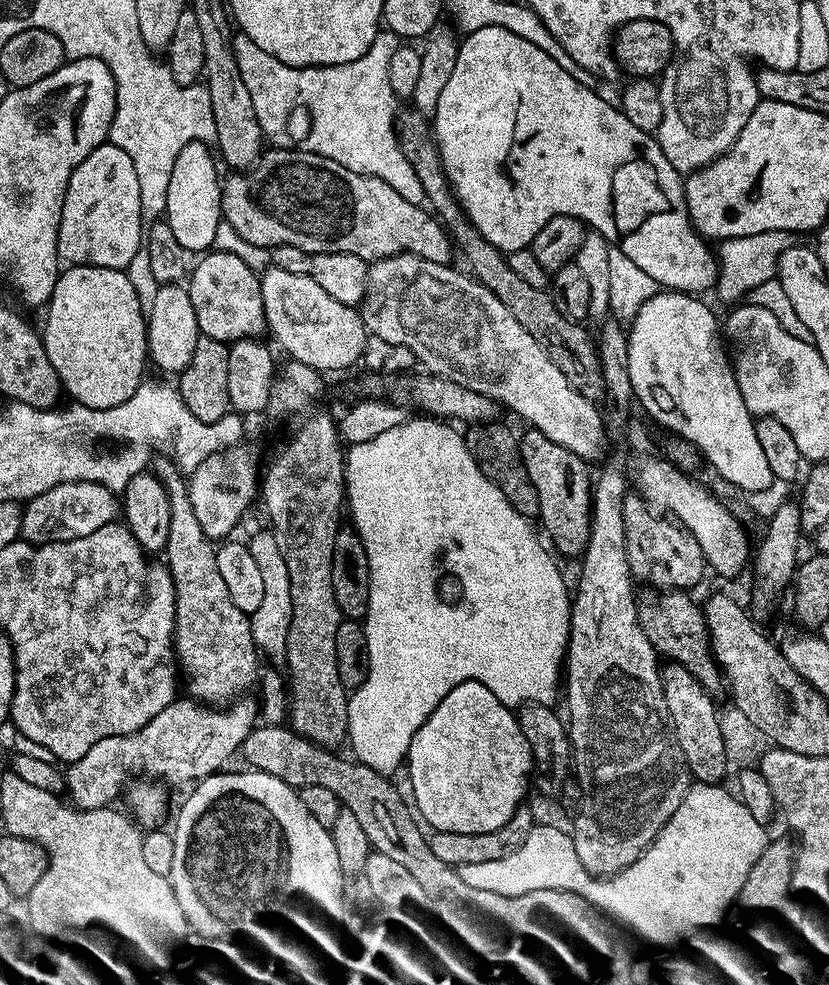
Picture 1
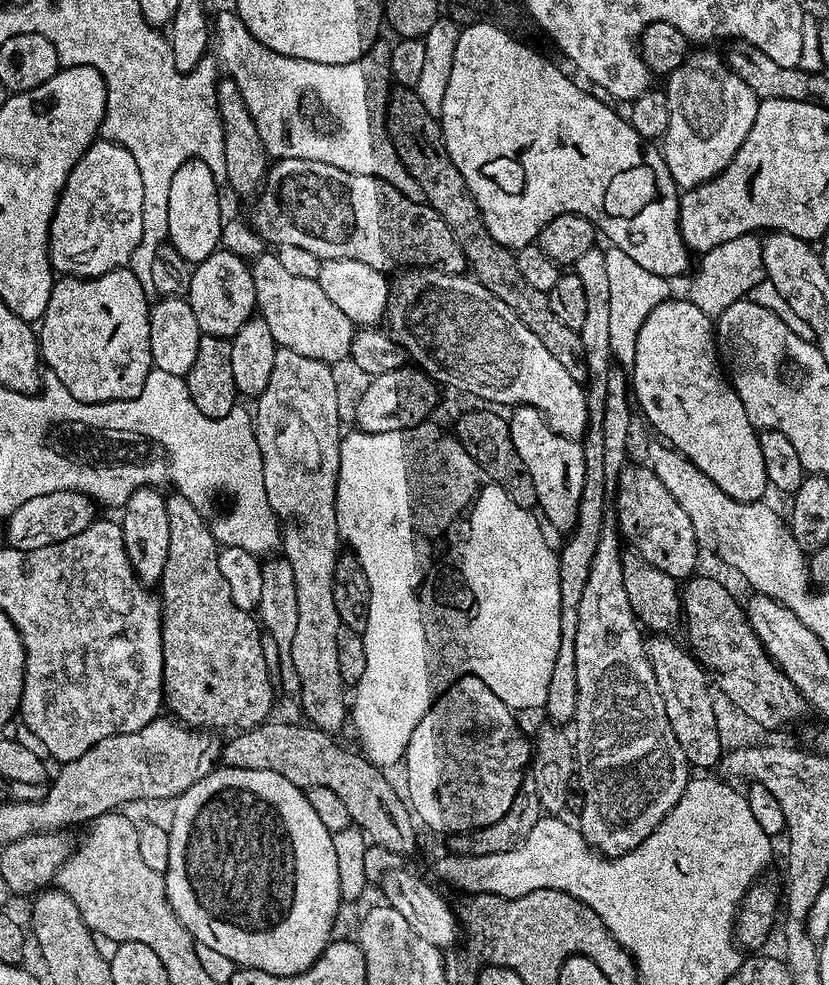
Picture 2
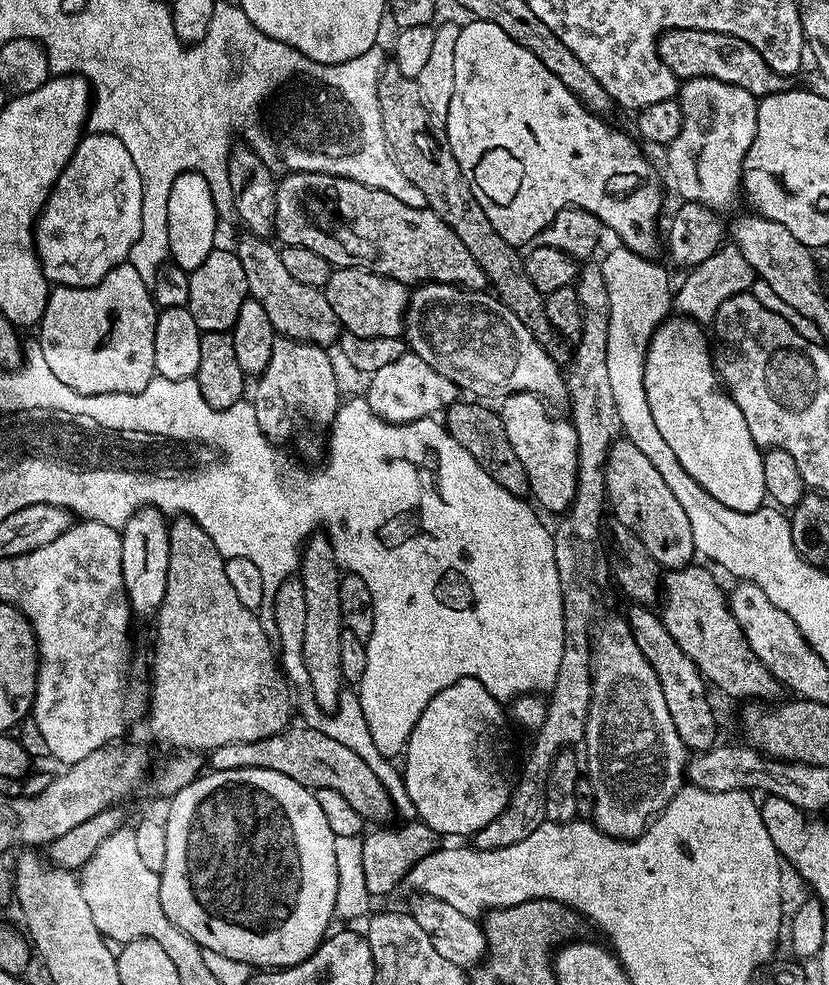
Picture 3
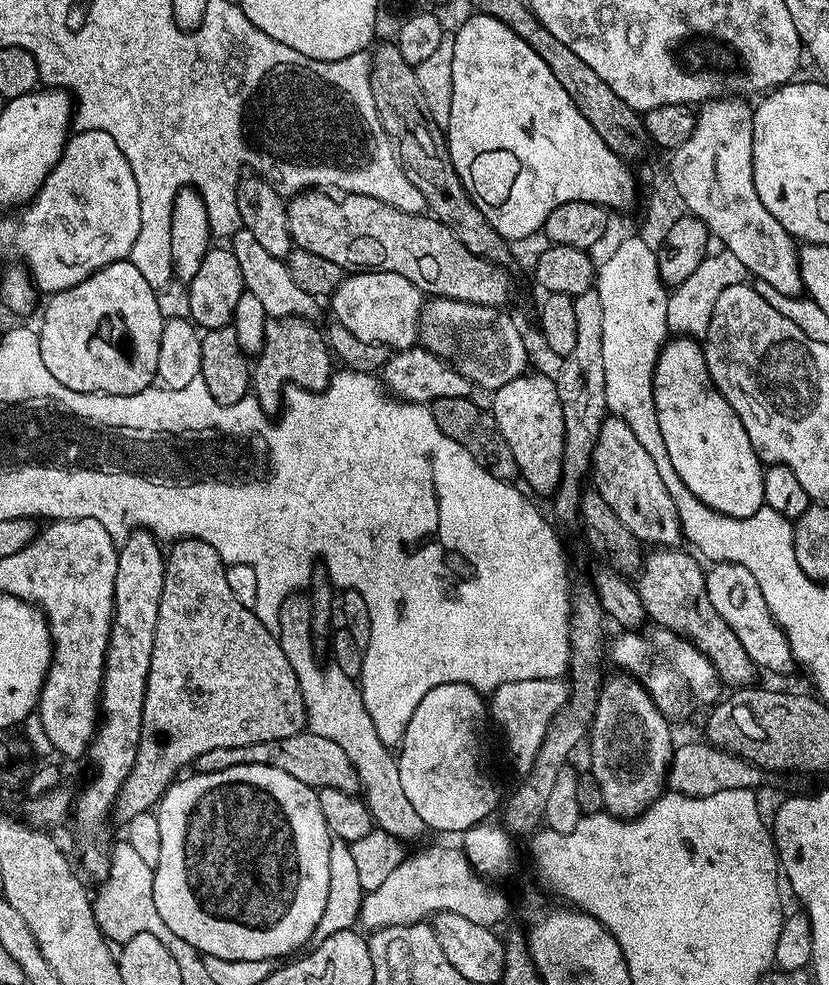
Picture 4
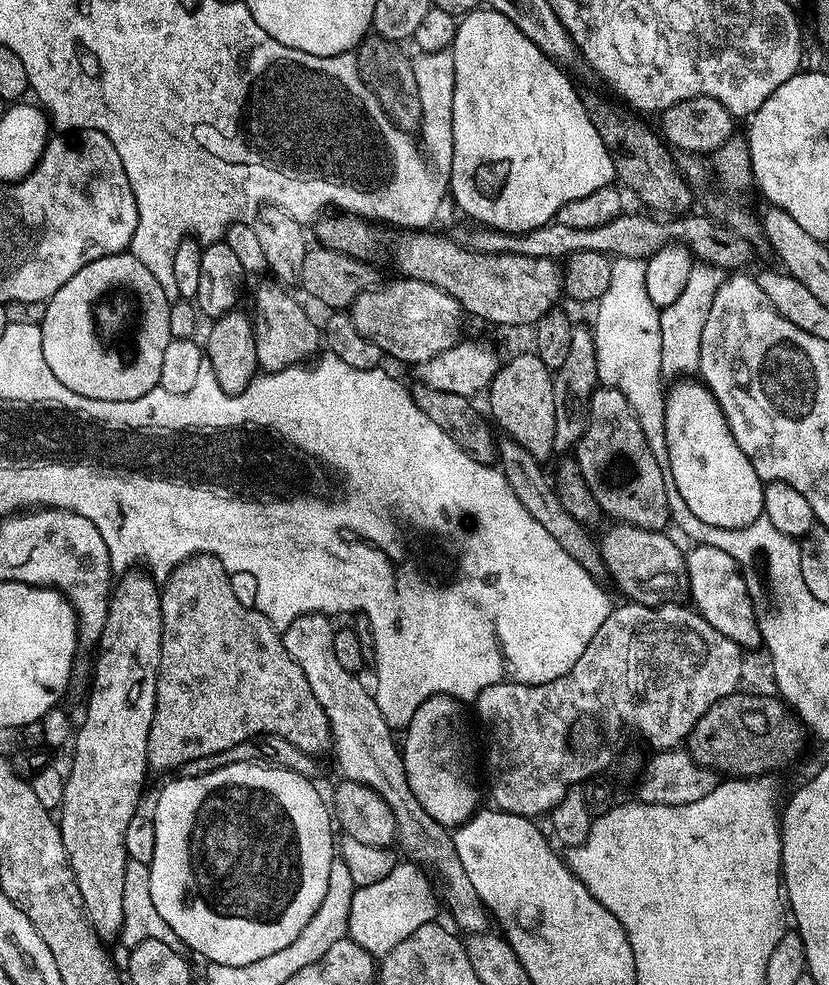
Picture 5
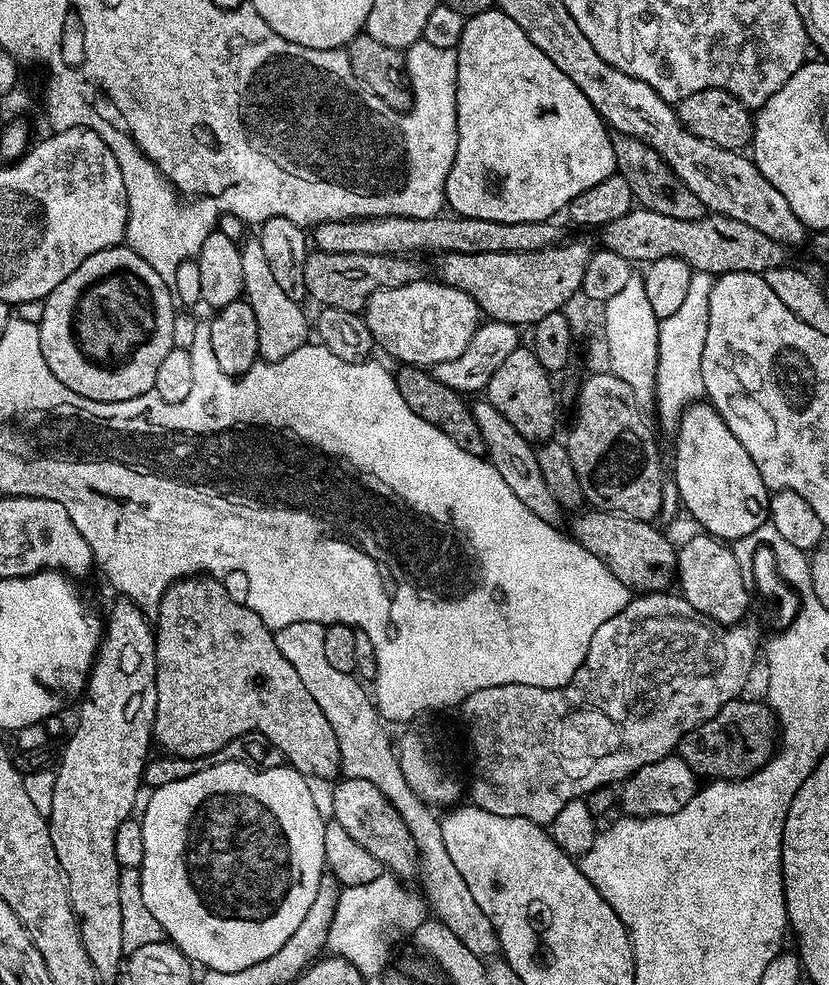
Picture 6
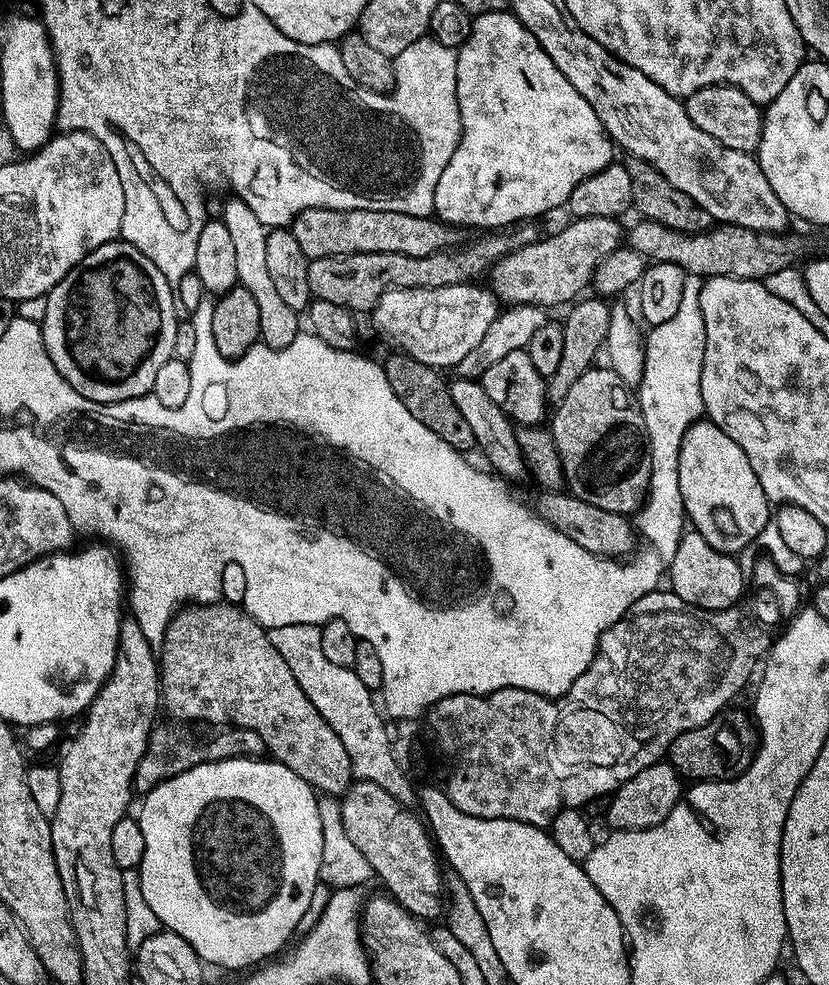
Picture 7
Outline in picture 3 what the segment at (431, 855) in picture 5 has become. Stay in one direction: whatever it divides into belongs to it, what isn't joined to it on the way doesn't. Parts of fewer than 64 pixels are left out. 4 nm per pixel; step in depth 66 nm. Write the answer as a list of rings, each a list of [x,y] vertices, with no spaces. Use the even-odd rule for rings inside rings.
[[[289,578],[280,584],[278,591],[272,597],[272,616],[275,618],[274,634],[280,651],[281,668],[284,670],[288,680],[289,687],[293,690],[298,712],[302,714],[303,725],[307,728],[318,730],[337,739],[342,746],[349,747],[354,754],[358,754],[366,766],[376,774],[378,782],[387,790],[392,800],[392,807],[397,813],[411,817],[413,815],[410,794],[406,794],[404,777],[401,771],[396,768],[391,759],[383,756],[373,744],[373,738],[370,737],[369,727],[366,725],[365,715],[362,714],[359,695],[352,690],[341,691],[339,702],[336,704],[336,710],[333,714],[327,714],[317,706],[313,700],[313,690],[310,686],[310,676],[308,675],[305,662],[302,658],[302,635],[306,626],[306,600],[305,591],[302,590],[301,582],[298,578]]]

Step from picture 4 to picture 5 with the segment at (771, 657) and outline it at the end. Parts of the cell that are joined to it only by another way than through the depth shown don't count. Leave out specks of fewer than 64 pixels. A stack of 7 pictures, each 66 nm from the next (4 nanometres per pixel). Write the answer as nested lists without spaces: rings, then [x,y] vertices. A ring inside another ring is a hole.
[[[697,544],[686,552],[686,581],[692,591],[691,603],[695,611],[714,630],[739,644],[741,649],[756,650],[762,644],[762,628],[759,623],[756,625],[756,608],[752,605],[752,596],[740,568],[738,561],[726,554],[726,550],[714,546]]]

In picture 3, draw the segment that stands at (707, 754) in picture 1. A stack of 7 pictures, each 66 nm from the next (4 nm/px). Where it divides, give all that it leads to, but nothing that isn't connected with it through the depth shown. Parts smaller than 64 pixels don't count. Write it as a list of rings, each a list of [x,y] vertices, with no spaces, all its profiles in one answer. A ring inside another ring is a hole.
[[[631,603],[624,613],[624,619],[632,629],[634,642],[638,642],[638,650],[650,662],[658,682],[662,686],[662,694],[666,698],[666,710],[670,710],[670,718],[674,718],[674,730],[678,730],[678,738],[682,738],[685,749],[689,753],[709,751],[718,744],[716,725],[718,719],[707,702],[708,684],[694,661],[670,638],[670,630],[666,630],[663,619],[652,612],[647,605]]]

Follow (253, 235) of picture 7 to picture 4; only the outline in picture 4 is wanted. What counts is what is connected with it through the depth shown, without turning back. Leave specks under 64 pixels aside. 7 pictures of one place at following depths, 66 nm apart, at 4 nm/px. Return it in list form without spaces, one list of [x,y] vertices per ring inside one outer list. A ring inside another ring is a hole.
[[[296,316],[269,318],[266,322],[264,345],[250,368],[250,388],[262,411],[269,414],[279,413],[282,407],[284,390],[289,386],[305,388],[311,392],[323,392],[324,387],[328,385],[328,381],[332,379],[334,375],[334,367],[332,368],[334,356],[328,347],[325,333],[321,329],[319,332],[314,325],[316,324],[311,319]]]

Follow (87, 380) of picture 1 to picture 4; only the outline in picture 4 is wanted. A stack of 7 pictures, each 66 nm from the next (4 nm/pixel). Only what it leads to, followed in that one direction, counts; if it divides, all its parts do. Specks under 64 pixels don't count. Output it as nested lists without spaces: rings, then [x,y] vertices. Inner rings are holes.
[[[131,259],[114,262],[73,288],[51,293],[47,300],[44,321],[38,324],[40,353],[46,370],[50,370],[62,386],[79,392],[100,392],[103,396],[129,396],[153,387],[165,318],[158,308],[157,289],[142,278]]]

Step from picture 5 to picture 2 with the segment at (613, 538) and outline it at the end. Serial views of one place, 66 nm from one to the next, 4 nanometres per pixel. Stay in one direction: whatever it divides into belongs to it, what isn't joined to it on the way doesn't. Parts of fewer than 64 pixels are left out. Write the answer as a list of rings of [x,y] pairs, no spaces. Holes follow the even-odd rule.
[[[696,574],[683,585],[682,588],[682,624],[688,627],[687,647],[693,656],[700,661],[705,672],[708,673],[711,683],[717,684],[723,693],[727,695],[738,706],[742,713],[749,718],[754,718],[755,722],[766,728],[784,728],[787,724],[792,724],[795,720],[800,720],[806,713],[804,696],[782,674],[782,670],[771,658],[768,651],[762,646],[762,642],[754,634],[754,630],[748,621],[748,613],[738,601],[732,597],[732,592],[720,580],[715,580],[712,576],[700,576]]]

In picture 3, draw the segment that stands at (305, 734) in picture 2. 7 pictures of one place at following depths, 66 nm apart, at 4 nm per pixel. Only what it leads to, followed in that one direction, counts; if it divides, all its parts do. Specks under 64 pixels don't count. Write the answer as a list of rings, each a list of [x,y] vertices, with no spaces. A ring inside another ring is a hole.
[[[289,726],[283,732],[261,740],[230,742],[226,746],[218,746],[207,753],[206,764],[213,772],[239,768],[278,770],[278,774],[286,774],[286,778],[294,778],[294,782],[307,788],[338,790],[338,794],[342,794],[342,798],[346,798],[346,802],[358,810],[365,822],[388,822],[394,816],[387,790],[378,782],[376,774],[366,766],[366,762],[349,747],[342,746],[337,739],[305,726]]]

